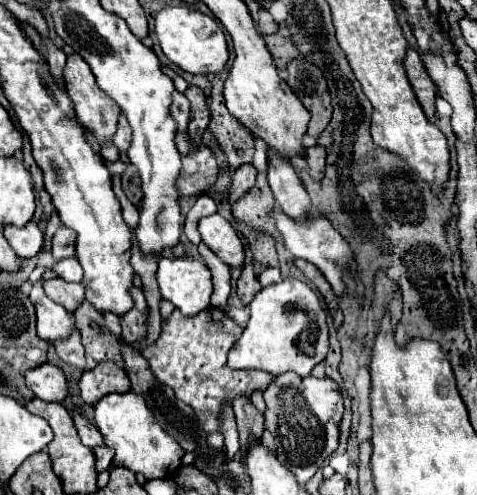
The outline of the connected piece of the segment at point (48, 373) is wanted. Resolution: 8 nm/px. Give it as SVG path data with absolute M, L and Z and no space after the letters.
M43 363L35 369L29 369L25 379L27 379L27 387L35 393L35 397L43 401L61 403L69 393L65 373L53 363Z

